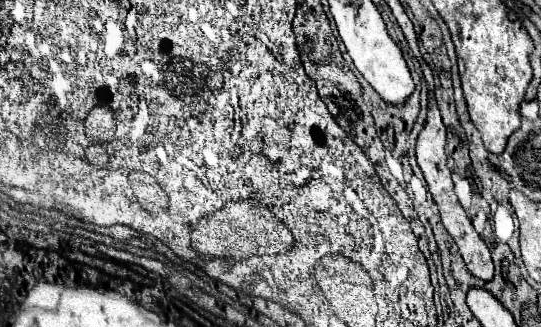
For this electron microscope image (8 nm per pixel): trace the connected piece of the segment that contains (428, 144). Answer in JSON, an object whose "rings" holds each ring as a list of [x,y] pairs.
{"rings":[[[430,100],[430,104],[428,104],[426,124],[424,124],[424,130],[418,134],[418,140],[416,140],[416,160],[418,160],[418,166],[420,166],[420,170],[422,170],[422,174],[424,174],[426,182],[428,182],[428,190],[430,190],[430,194],[432,194],[436,206],[438,206],[442,224],[448,230],[448,234],[454,238],[454,242],[458,244],[458,250],[460,250],[468,270],[472,274],[476,274],[478,278],[482,278],[482,280],[492,278],[494,264],[492,264],[490,250],[488,250],[486,242],[482,240],[482,236],[474,230],[470,216],[460,206],[460,202],[458,202],[458,198],[456,198],[456,194],[452,190],[452,172],[446,166],[446,160],[448,160],[448,154],[446,154],[446,128],[442,124],[440,110],[438,110],[434,100]]]}

